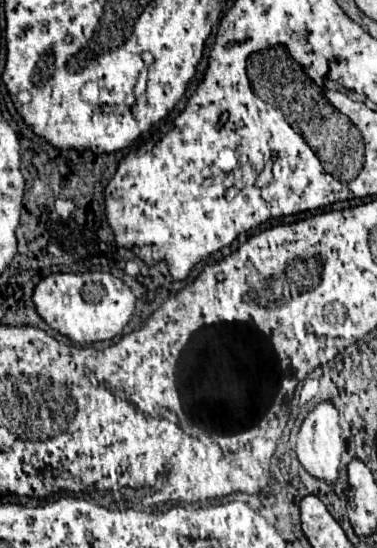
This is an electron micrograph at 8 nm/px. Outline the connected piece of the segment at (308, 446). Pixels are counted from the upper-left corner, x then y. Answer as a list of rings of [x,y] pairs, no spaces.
[[[325,400],[317,404],[307,418],[301,424],[301,430],[297,434],[297,458],[303,464],[303,468],[315,476],[321,478],[329,484],[337,482],[339,476],[339,462],[341,462],[341,450],[343,450],[343,440],[341,440],[341,428],[339,428],[339,412],[337,408]]]

